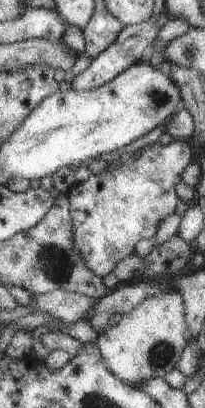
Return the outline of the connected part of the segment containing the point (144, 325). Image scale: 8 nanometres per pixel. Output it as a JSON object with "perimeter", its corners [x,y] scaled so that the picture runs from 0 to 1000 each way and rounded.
{"perimeter":[[[795,713],[756,728],[707,733],[600,782],[512,814],[483,819],[473,846],[502,865],[522,904],[595,939],[668,949],[678,939],[732,929],[795,926],[859,907],[893,865],[893,850],[922,838],[912,767],[898,728],[868,713]]]}

